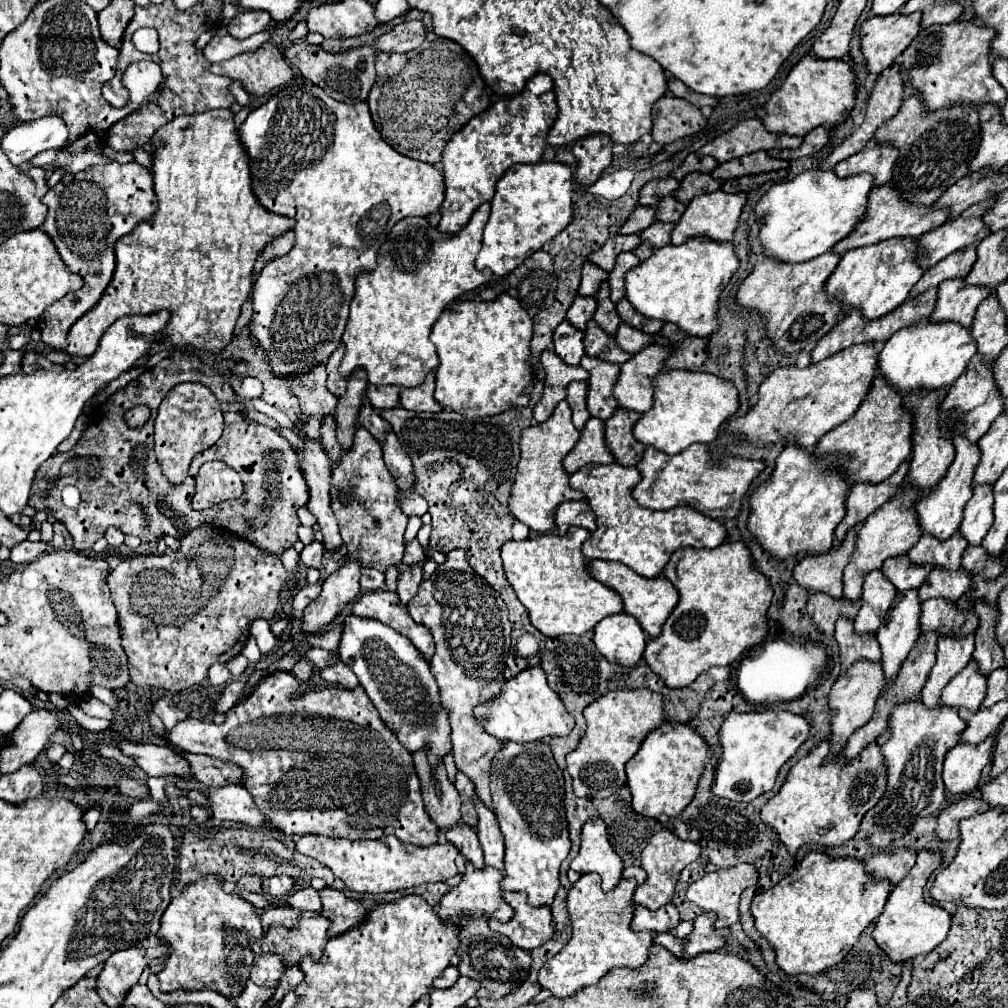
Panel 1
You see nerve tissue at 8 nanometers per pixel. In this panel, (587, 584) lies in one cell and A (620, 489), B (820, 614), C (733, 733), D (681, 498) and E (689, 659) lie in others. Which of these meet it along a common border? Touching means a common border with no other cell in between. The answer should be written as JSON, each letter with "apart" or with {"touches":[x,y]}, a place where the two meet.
{"A":{"touches":[581,547]},"B":"apart","C":"apart","D":"apart","E":"apart"}

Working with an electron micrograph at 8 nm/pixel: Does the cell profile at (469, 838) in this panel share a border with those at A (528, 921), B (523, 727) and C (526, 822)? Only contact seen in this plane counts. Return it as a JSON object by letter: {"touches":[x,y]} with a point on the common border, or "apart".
{"A":"apart","B":"apart","C":"apart"}

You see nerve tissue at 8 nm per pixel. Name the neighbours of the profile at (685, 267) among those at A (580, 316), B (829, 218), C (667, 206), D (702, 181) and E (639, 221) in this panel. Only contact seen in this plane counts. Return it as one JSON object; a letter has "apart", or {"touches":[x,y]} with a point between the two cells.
{"A":"apart","B":"apart","C":"apart","D":"apart","E":"apart"}

